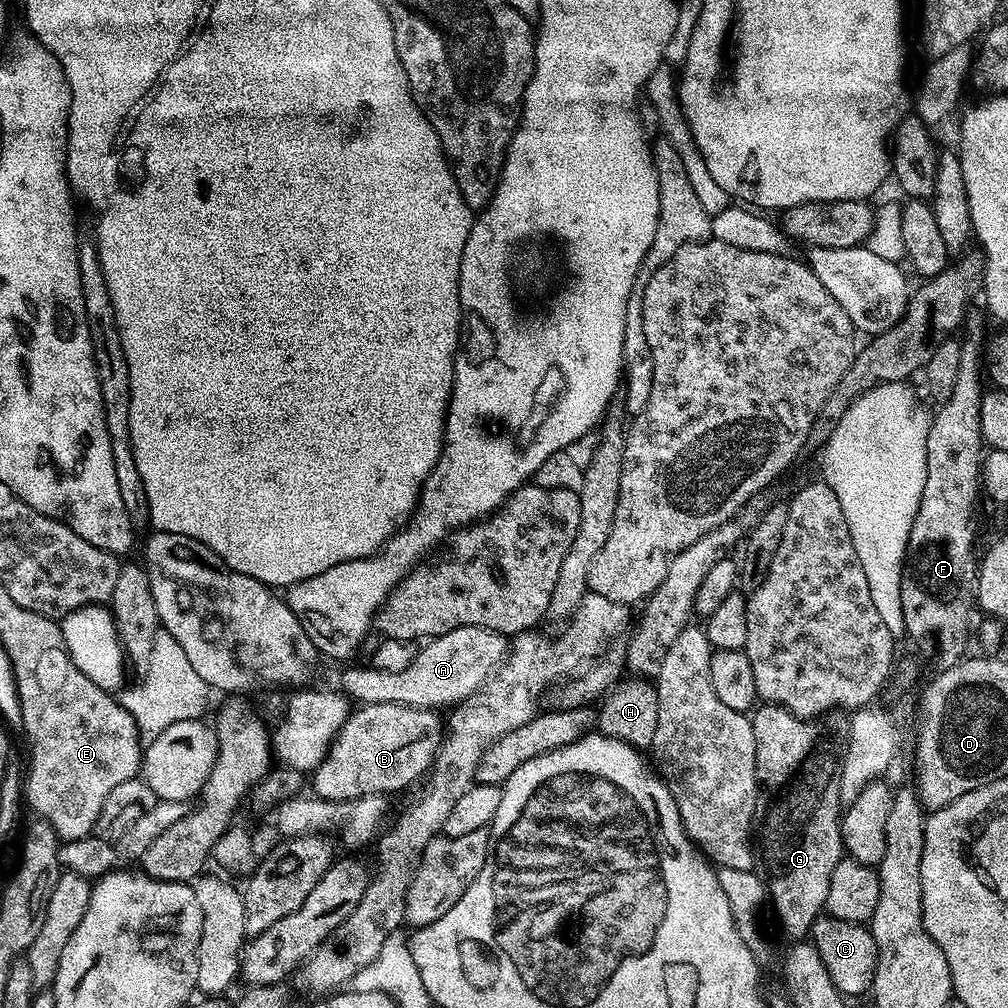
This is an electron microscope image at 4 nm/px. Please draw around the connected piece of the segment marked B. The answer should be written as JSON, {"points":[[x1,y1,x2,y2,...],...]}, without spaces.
{"points":[[360,704,349,715,328,747,324,760,311,773,311,791,322,800,354,800,358,796,382,796,408,788,427,773,442,743,442,720,435,711,405,704]]}

